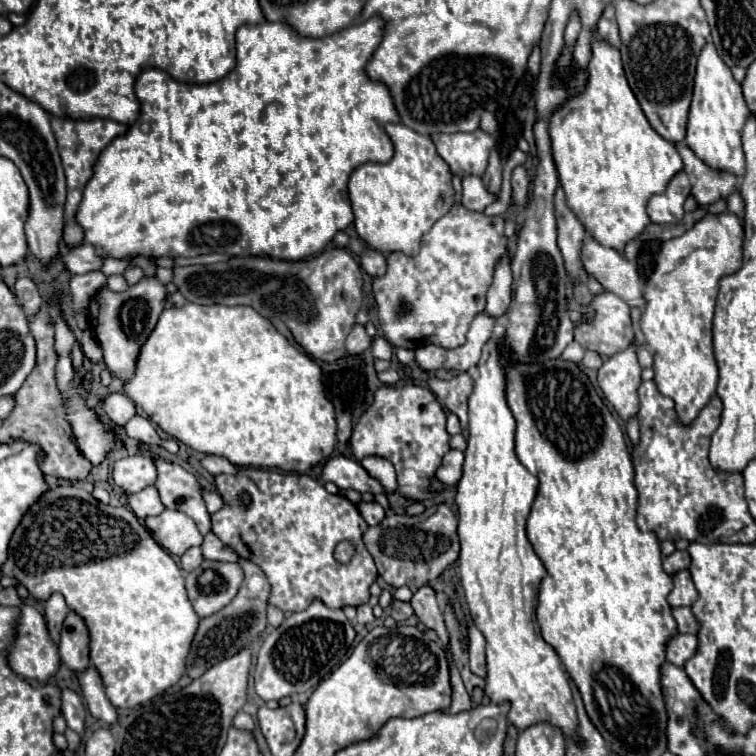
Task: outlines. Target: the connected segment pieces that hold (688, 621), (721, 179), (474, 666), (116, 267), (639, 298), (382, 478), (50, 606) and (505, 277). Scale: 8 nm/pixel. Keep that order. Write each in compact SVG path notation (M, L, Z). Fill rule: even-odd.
M673 608L673 616L679 624L681 634L697 634L699 632L699 622L695 614L691 614L691 608Z
M677 144L677 150L683 158L685 172L691 182L691 194L695 196L701 206L709 206L717 200L727 202L727 212L739 216L739 220L745 220L745 202L737 190L739 180L731 176L729 172L719 172L709 168L705 162L701 162L687 144Z
M471 624L467 626L467 642L469 642L469 664L471 672L485 678L485 638L483 634Z
M107 258L105 260L105 264L103 264L103 268L101 268L101 272L105 274L105 276L111 276L111 274L121 274L127 266L131 264L131 260L129 258Z
M591 236L583 240L583 264L587 272L607 290L623 298L631 308L643 308L643 288L639 282L637 268L613 248L595 244Z
M369 456L369 458L363 458L361 460L361 466L375 478L381 482L383 490L387 494L395 492L397 490L397 480L395 480L395 468L389 460L385 458L379 458L379 456Z
M55 592L47 598L45 602L45 618L47 618L47 626L49 626L49 634L55 642L59 642L59 632L61 632L61 626L63 626L63 620L69 612L69 606L65 602L65 598Z
M503 256L501 262L497 264L495 270L495 278L493 284L487 292L487 306L485 306L485 314L499 318L507 312L507 304L511 302L511 268L509 268L509 256Z

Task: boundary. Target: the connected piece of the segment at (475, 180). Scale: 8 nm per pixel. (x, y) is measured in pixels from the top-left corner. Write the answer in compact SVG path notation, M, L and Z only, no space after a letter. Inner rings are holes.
M463 176L463 196L461 196L461 204L467 210L475 210L475 212L483 212L491 202L495 202L495 196L487 192L487 188L483 186L479 176Z

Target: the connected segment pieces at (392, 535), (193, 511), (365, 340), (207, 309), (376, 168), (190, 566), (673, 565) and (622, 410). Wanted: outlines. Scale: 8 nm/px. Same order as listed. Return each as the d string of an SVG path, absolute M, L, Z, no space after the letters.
M447 504L433 506L433 514L411 518L411 516L385 516L383 522L371 526L363 534L363 542L371 556L375 558L379 576L399 588L409 586L411 592L417 592L423 584L437 578L449 564L459 558L459 538L457 538L457 516Z
M161 458L155 460L157 466L157 482L155 488L159 490L161 502L165 508L181 510L187 516L191 516L199 528L199 532L207 534L211 530L209 524L209 512L205 508L205 502L201 498L201 486L193 474L183 470L177 464L169 464Z
M355 324L353 330L351 330L351 334L349 334L347 340L345 340L345 348L347 348L347 352L349 352L351 356L359 356L359 354L363 354L367 348L371 348L371 342L373 342L373 338L367 336L365 328L363 328L361 324Z
M189 302L183 308L165 308L159 322L157 322L157 326L155 326L155 330L151 332L151 336L147 338L147 342L141 348L135 378L125 382L125 394L137 406L141 406L147 412L147 416L153 422L157 422L169 436L177 438L179 442L191 446L197 452L223 456L235 466L243 466L243 468L277 468L281 472L303 474L303 472L311 470L313 466L323 464L335 448L335 432L337 432L335 406L327 398L327 392L325 392L325 386L323 386L323 370L319 368L319 364L309 354L295 348L283 334L279 334L267 318L259 316L253 308L247 308L247 306L223 306L223 304L201 306L201 304L191 304Z
M387 124L387 134L395 144L395 156L387 164L363 164L349 180L349 200L355 214L357 234L377 252L403 252L415 256L421 236L443 218L455 204L451 170L437 154L429 136L423 136L403 124Z
M199 546L189 548L189 550L181 556L181 568L183 568L185 572L195 570L201 562L203 562L203 556L201 556L201 548L199 548Z
M677 550L675 554L663 558L663 568L669 576L677 574L679 570L687 570L689 566L691 566L691 556L687 552L681 552L681 550Z
M631 344L625 352L619 352L603 362L603 366L599 368L597 384L623 422L637 416L637 388L641 384L641 366L637 362L635 344Z

